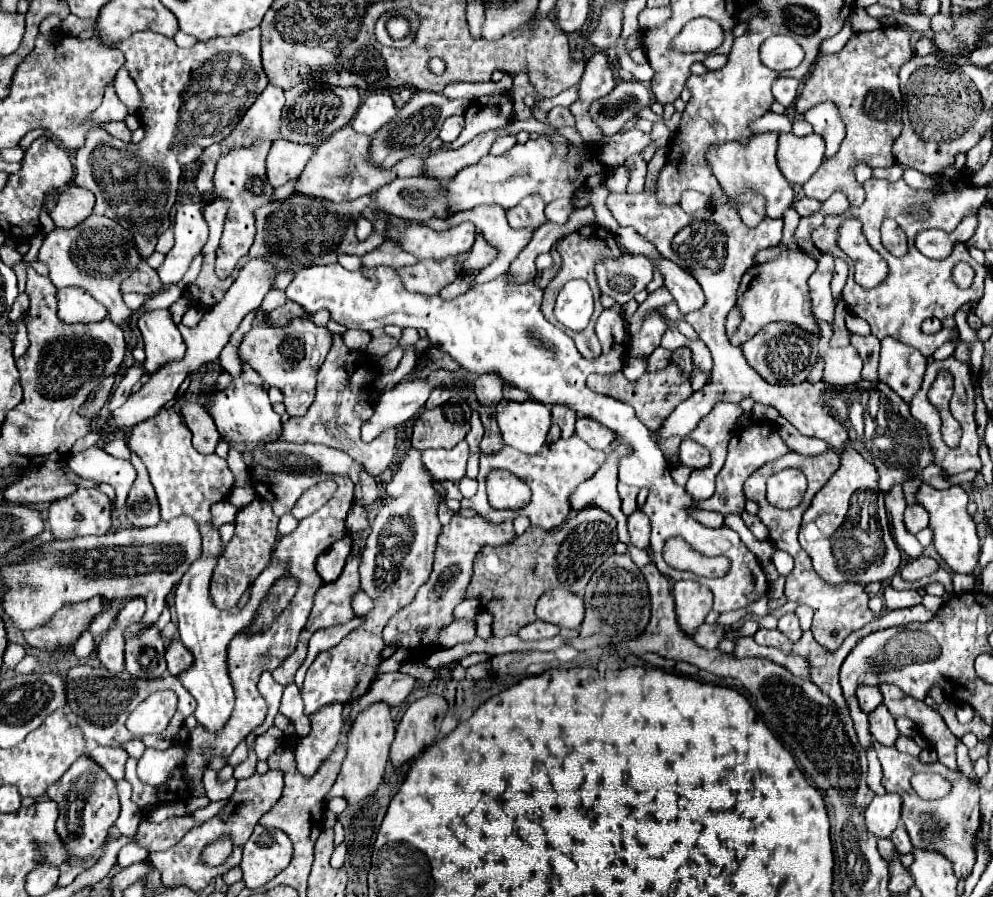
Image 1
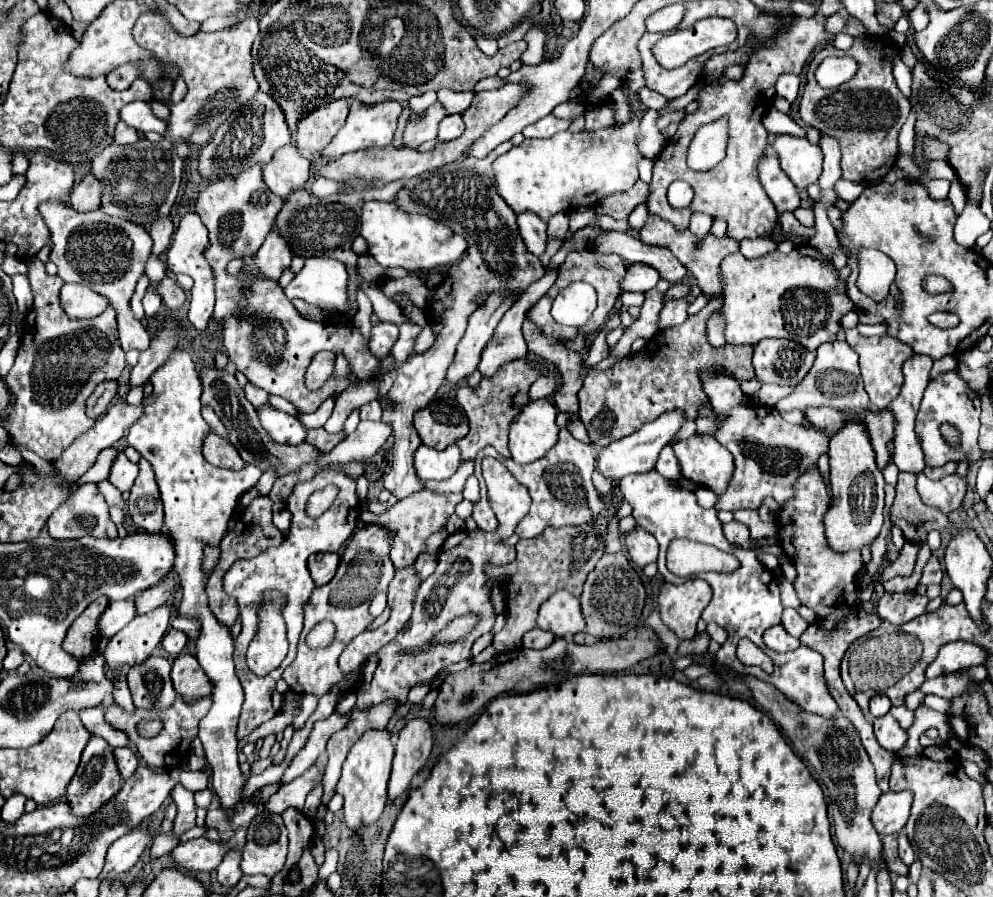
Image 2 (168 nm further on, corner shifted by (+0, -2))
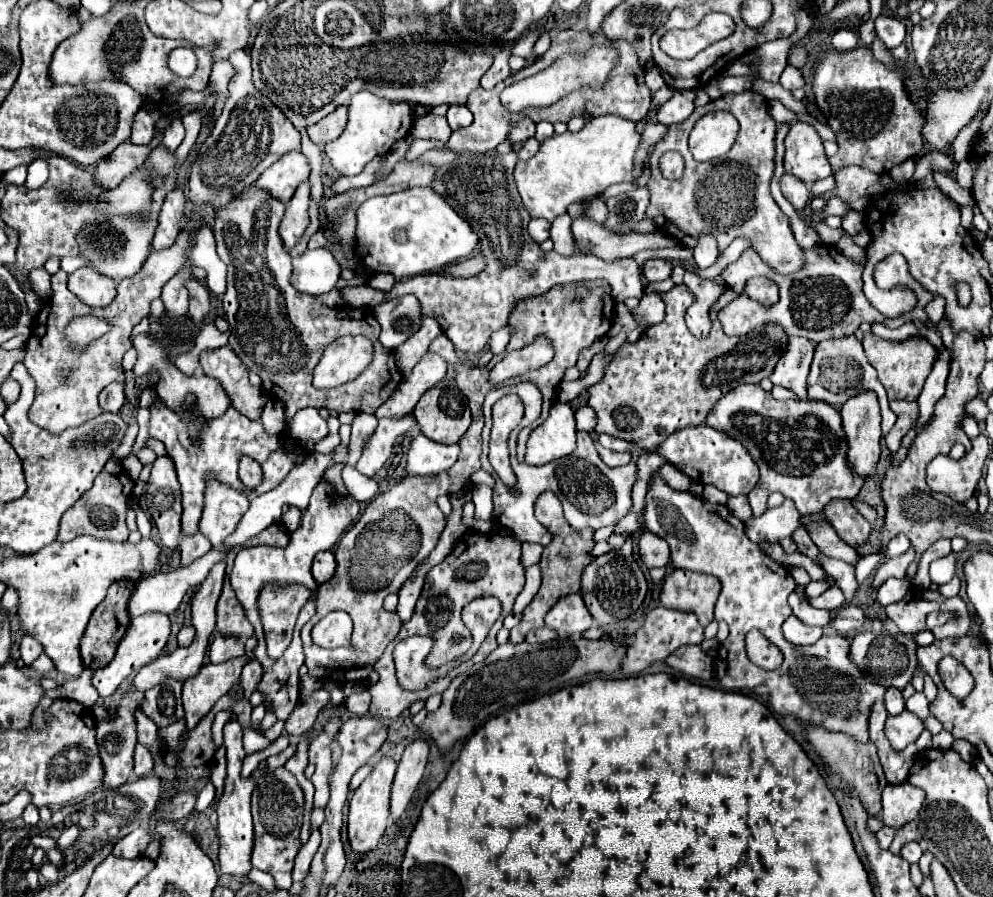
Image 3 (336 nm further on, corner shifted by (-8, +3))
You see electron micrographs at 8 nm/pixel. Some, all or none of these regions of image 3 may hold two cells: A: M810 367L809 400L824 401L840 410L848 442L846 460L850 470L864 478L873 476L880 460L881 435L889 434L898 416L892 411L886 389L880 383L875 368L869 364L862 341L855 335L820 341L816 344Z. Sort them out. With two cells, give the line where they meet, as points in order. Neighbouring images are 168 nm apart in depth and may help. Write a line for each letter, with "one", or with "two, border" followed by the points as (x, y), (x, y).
A: two, border (839, 409), (856, 392), (871, 389), (877, 396), (882, 433)

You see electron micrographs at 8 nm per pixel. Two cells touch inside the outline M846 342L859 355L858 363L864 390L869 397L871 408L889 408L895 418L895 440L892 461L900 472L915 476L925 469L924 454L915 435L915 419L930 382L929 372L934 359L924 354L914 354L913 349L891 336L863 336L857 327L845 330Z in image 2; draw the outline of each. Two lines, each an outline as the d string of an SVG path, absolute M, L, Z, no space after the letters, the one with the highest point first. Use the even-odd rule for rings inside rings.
M857 327L845 330L846 342L859 355L858 363L864 390L869 397L871 408L887 409L890 402L900 394L903 385L902 365L914 354L913 349L891 336L863 336Z
M912 354L909 359L902 365L903 385L900 394L890 402L888 408L892 411L895 418L895 440L894 453L892 453L892 461L900 472L910 473L915 476L923 473L925 469L924 454L915 435L915 419L918 409L923 399L923 395L930 382L929 372L933 366L934 359L924 354Z

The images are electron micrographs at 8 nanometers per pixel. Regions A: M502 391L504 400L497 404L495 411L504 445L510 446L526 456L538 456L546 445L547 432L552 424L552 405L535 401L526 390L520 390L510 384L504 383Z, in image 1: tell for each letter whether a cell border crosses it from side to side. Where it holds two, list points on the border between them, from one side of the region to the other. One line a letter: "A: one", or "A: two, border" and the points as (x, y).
A: two, border (504, 399), (518, 400), (531, 399)

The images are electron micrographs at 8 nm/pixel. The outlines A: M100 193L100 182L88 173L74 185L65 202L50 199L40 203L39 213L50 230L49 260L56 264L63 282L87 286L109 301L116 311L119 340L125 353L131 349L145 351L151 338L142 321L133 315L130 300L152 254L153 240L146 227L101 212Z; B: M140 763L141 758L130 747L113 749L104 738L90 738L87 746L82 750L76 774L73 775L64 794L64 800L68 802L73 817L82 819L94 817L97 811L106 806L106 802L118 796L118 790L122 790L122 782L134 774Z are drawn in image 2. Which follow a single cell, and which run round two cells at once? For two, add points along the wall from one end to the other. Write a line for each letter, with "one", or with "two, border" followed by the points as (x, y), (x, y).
A: two, border (65, 202), (78, 212), (98, 209)
B: two, border (114, 749), (112, 756), (115, 759), (116, 768), (124, 778)

